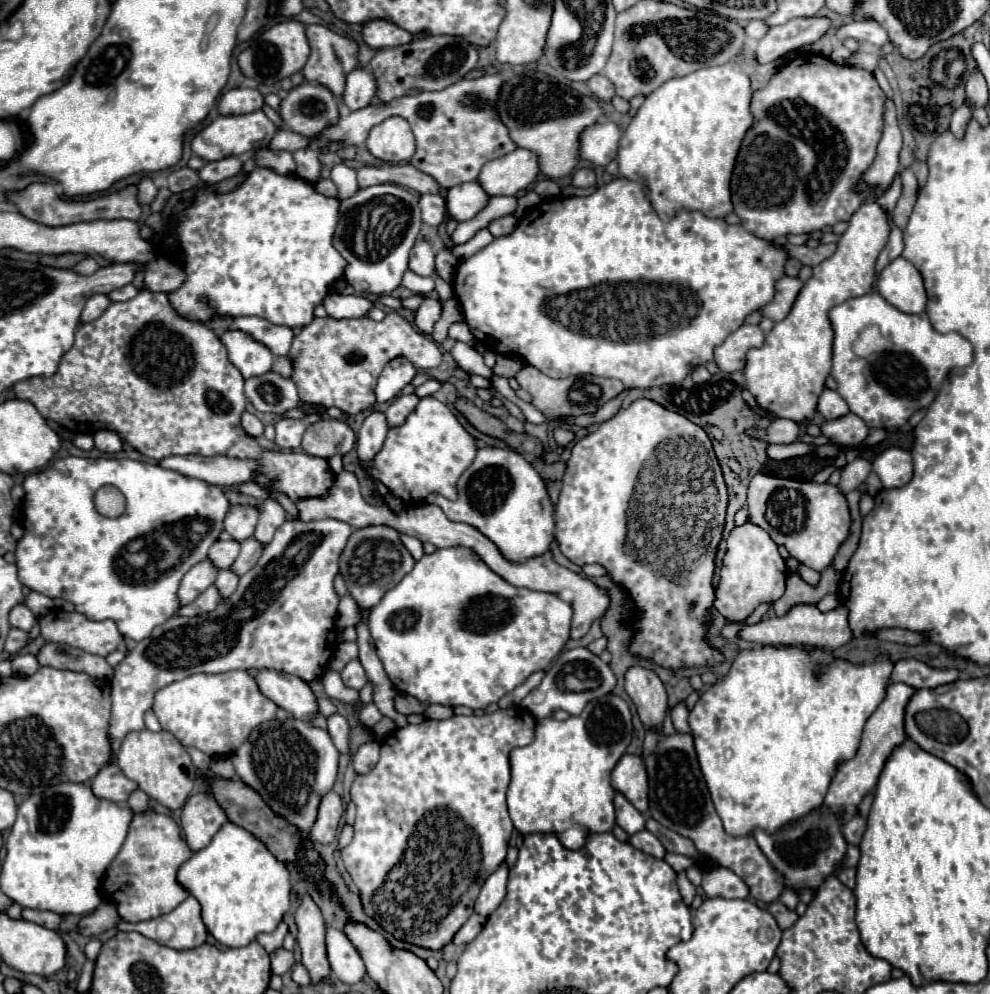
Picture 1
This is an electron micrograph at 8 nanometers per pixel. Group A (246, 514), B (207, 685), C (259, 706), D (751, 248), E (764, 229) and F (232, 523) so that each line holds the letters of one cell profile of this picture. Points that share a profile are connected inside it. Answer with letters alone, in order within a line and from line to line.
A F
B C
D
E

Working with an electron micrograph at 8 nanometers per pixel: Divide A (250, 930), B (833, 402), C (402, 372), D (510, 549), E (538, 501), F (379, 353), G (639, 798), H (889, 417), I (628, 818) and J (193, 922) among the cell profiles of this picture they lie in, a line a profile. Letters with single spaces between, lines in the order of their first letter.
A
B
C
D E
F
G
H
I
J

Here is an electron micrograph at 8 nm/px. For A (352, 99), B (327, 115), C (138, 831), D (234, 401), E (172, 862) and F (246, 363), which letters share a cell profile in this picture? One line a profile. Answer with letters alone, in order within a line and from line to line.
A
B
C E
D
F

